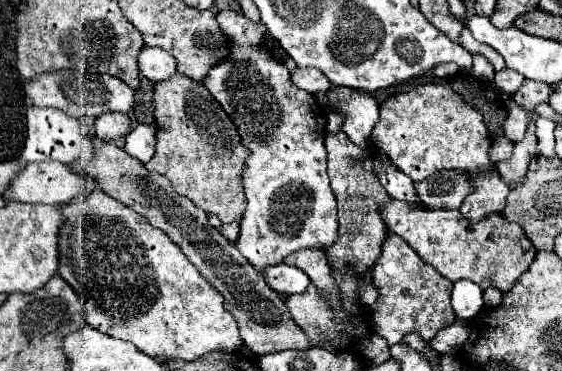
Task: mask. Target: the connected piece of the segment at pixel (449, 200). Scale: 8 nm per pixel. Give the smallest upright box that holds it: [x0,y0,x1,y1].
[414,169,474,209]

